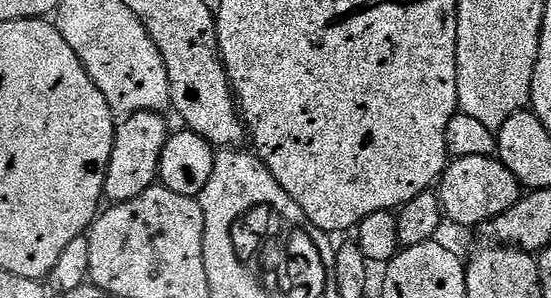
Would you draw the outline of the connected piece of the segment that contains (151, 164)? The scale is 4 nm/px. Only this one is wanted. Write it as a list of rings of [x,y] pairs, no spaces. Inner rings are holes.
[[[158,112],[132,114],[117,123],[114,147],[106,173],[105,201],[110,204],[127,202],[143,194],[159,181],[158,165],[168,137],[166,122]]]

